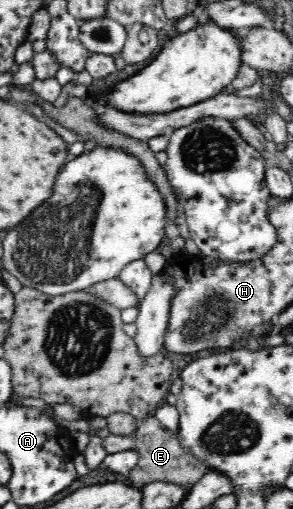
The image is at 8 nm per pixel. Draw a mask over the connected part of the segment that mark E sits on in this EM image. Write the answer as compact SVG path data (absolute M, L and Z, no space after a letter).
M154 413L139 421L135 433L137 433L136 449L133 451L137 453L138 461L125 475L128 485L141 487L151 482L165 482L187 489L206 475L206 469L203 469L202 465L190 456L190 453L182 449L176 439L175 431L163 427Z

